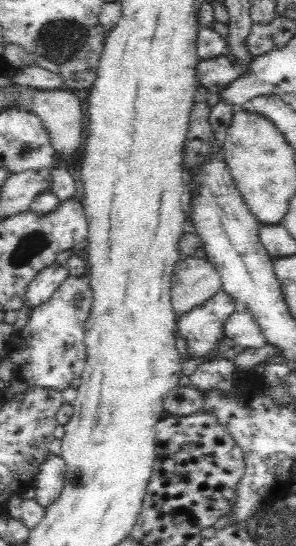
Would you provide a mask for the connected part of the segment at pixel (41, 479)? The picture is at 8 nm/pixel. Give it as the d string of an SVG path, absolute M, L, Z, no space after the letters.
M49 455L32 482L34 500L44 510L50 508L62 495L65 485L66 463L61 455Z

